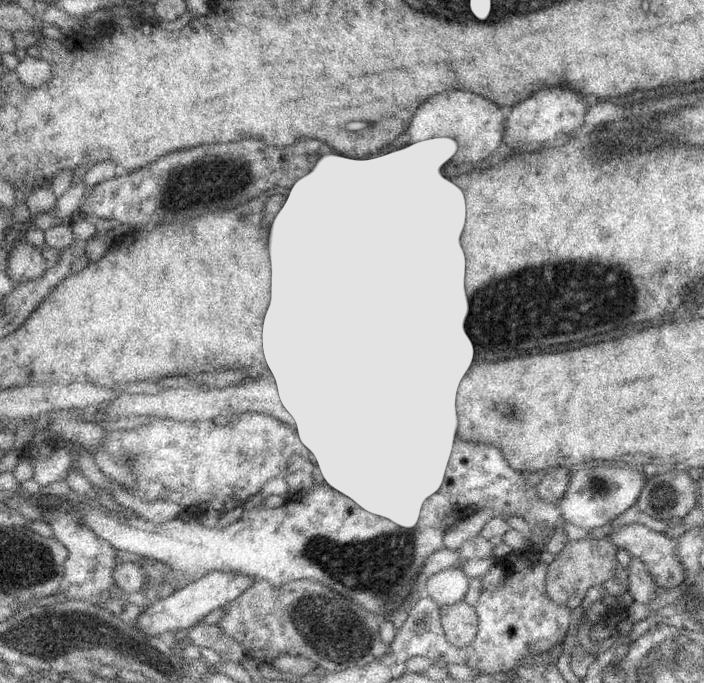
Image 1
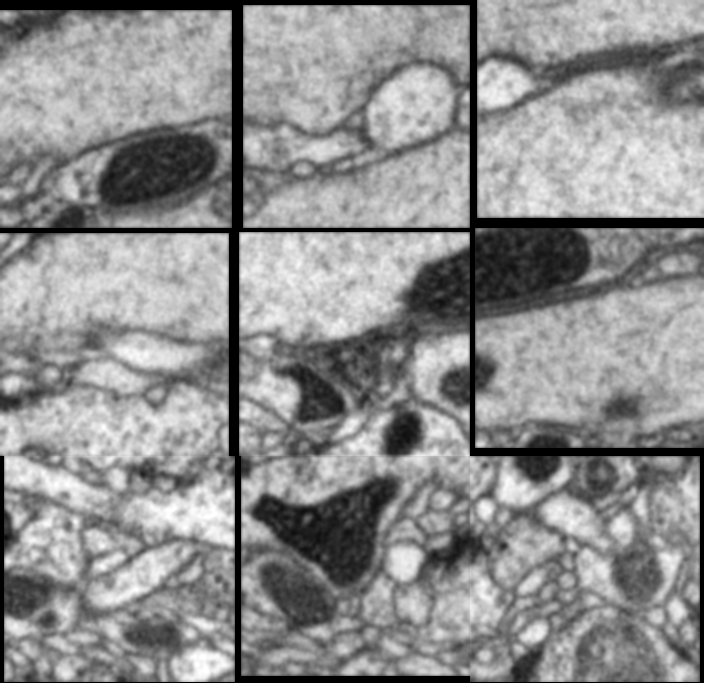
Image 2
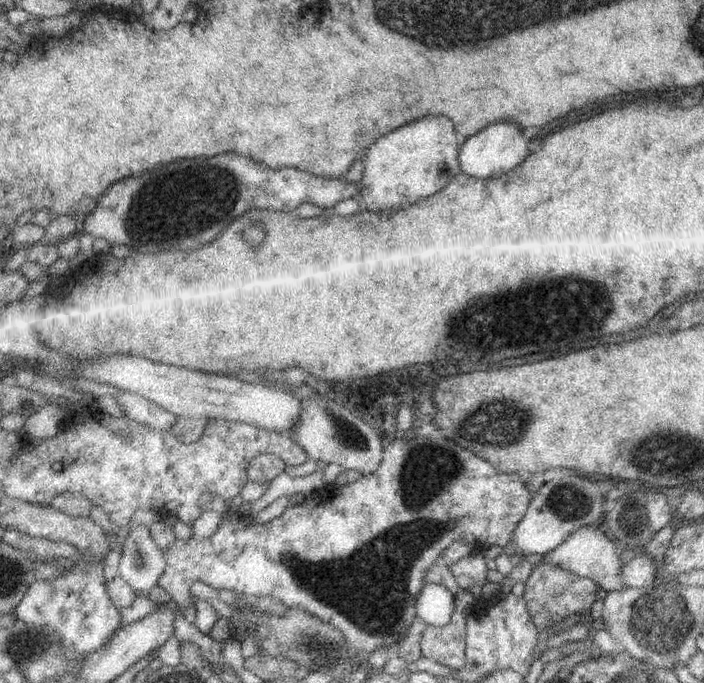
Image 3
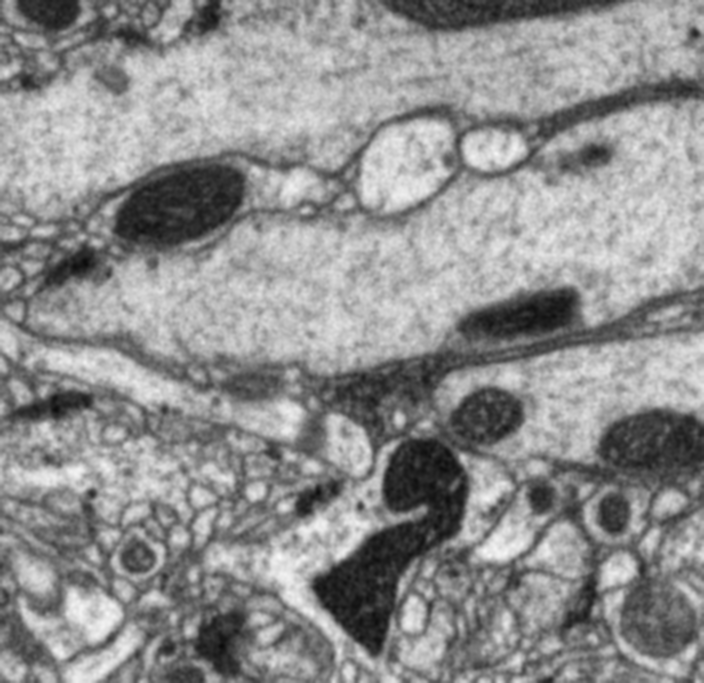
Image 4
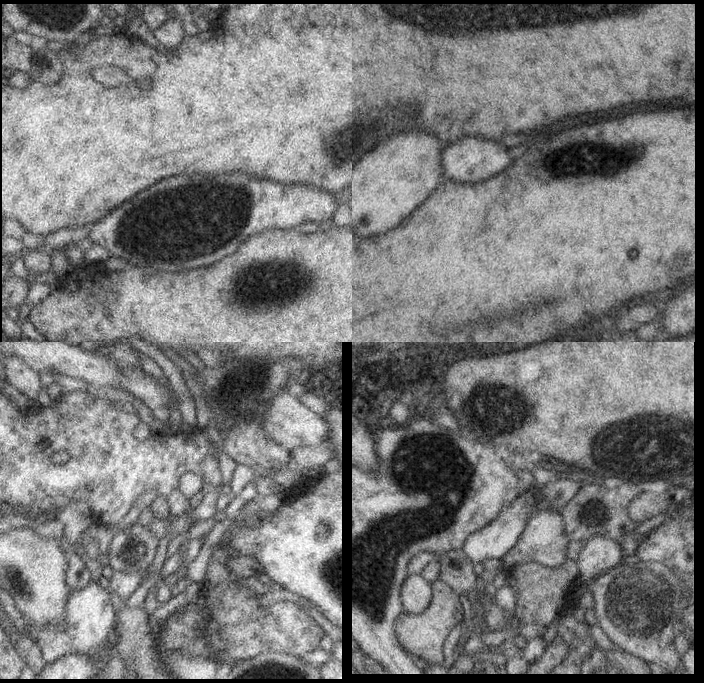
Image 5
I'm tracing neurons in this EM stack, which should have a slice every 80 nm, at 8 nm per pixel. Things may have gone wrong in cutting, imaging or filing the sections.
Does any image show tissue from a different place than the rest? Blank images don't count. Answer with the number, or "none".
none

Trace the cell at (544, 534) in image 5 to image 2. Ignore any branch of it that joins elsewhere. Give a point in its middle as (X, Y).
(574, 517)

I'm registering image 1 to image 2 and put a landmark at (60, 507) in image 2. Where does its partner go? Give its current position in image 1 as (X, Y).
(102, 542)

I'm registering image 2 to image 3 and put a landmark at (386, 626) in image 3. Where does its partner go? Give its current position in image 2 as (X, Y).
(358, 584)

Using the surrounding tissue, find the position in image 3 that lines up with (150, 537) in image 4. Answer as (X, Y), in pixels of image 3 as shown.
(155, 542)

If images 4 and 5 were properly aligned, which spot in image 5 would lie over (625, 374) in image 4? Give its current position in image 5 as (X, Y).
(613, 376)

